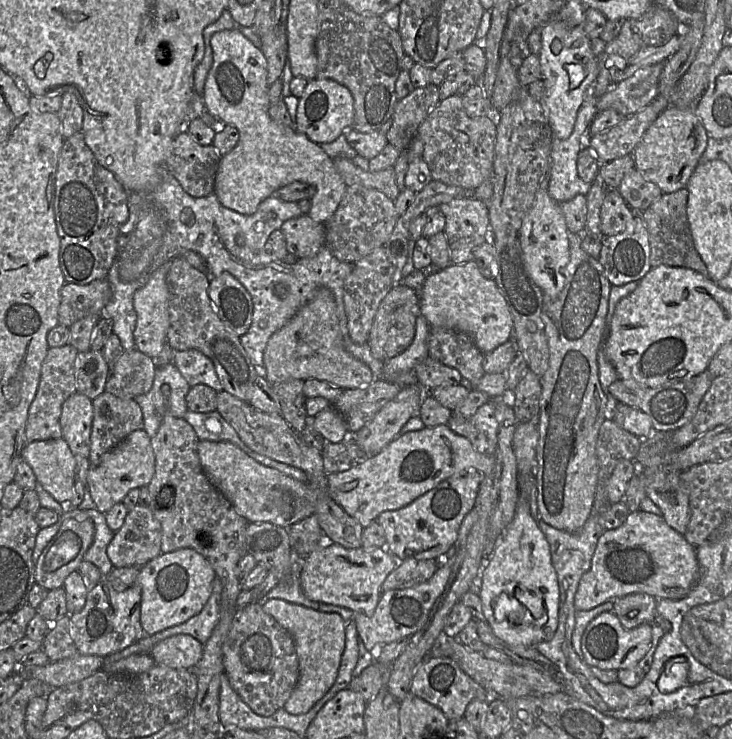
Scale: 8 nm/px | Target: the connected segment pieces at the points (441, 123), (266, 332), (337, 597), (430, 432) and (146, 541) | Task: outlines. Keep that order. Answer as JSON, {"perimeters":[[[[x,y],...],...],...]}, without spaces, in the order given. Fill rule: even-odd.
{"perimeters":[[[[453,95],[441,100],[418,128],[418,136],[424,143],[423,159],[429,166],[432,178],[466,190],[475,190],[490,179],[494,171],[497,127],[498,124],[488,116],[470,117],[464,109],[461,95]]],[[[164,167],[161,182],[153,191],[128,193],[128,208],[129,218],[120,229],[116,256],[106,277],[112,288],[112,297],[101,314],[102,319],[112,321],[112,332],[118,336],[124,350],[136,348],[134,331],[137,313],[133,304],[136,290],[143,287],[162,264],[186,251],[193,251],[203,258],[212,277],[229,272],[249,292],[253,302],[252,323],[240,340],[261,376],[265,377],[264,352],[270,337],[311,302],[319,288],[326,287],[335,296],[346,351],[365,363],[375,379],[381,379],[383,361],[372,356],[368,342],[355,344],[348,331],[343,299],[344,284],[354,270],[355,263],[338,260],[326,245],[314,257],[299,259],[294,264],[287,264],[265,250],[273,231],[280,230],[285,221],[303,215],[297,202],[284,201],[271,195],[259,204],[254,214],[241,214],[223,206],[214,193],[205,197],[192,197]],[[239,235],[243,238],[242,245],[237,243]],[[280,282],[288,286],[288,294],[284,298],[277,297],[273,292],[274,286]]],[[[331,543],[320,546],[301,561],[300,583],[305,596],[313,601],[344,606],[371,614],[382,595],[381,586],[399,560],[387,549],[348,549]]],[[[447,424],[424,427],[396,437],[379,454],[353,464],[345,471],[327,473],[328,494],[349,516],[366,528],[376,521],[382,512],[398,510],[409,505],[445,479],[465,469],[476,469],[483,475],[494,477],[495,464],[494,455],[479,453],[467,438],[453,432]]],[[[136,505],[129,510],[122,527],[114,533],[107,547],[107,555],[114,567],[142,567],[162,553],[161,544],[161,523],[148,506]]]]}

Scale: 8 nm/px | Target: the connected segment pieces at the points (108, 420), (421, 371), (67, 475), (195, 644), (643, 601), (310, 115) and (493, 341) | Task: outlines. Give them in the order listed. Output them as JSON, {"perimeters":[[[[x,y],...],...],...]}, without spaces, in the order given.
{"perimeters":[[[[104,392],[93,400],[94,417],[89,461],[97,465],[101,457],[129,434],[144,429],[144,417],[135,399],[121,399]]],[[[429,356],[415,366],[414,373],[419,385],[428,390],[441,386],[458,385],[462,382],[462,375],[458,370]]],[[[64,438],[26,443],[22,458],[31,466],[36,480],[49,494],[63,505],[70,503],[76,460]]],[[[177,634],[154,646],[150,655],[157,664],[192,669],[202,659],[204,644],[189,634]]],[[[632,593],[613,601],[613,612],[618,616],[622,625],[628,629],[635,628],[656,619],[658,600],[645,593]]],[[[312,79],[308,81],[299,98],[295,129],[307,135],[318,144],[336,140],[354,121],[354,99],[347,87],[332,79]]],[[[475,259],[468,261],[464,264],[459,264],[459,265],[450,264],[447,268],[431,273],[428,276],[426,276],[422,293],[421,293],[419,313],[426,318],[431,328],[440,327],[440,328],[453,329],[468,335],[472,339],[472,341],[475,343],[475,345],[478,347],[478,349],[484,354],[493,351],[495,348],[497,348],[501,344],[513,338],[514,324],[513,324],[513,318],[512,318],[510,309],[507,305],[507,302],[505,298],[503,297],[502,293],[500,292],[495,280],[489,279],[483,276]]]]}

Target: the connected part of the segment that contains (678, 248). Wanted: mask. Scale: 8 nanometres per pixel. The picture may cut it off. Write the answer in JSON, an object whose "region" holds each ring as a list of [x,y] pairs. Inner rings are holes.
{"region":[[[681,188],[663,193],[653,202],[641,217],[648,231],[650,244],[650,264],[652,268],[660,265],[687,267],[711,278],[708,268],[695,248],[687,217],[688,190]]]}

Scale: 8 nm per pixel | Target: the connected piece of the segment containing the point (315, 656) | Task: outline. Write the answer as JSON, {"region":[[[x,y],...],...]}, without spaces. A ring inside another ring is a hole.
{"region":[[[279,598],[259,602],[262,602],[263,610],[291,634],[298,656],[299,678],[284,707],[291,714],[306,713],[329,691],[337,678],[345,649],[346,622],[339,613],[323,612]]]}

